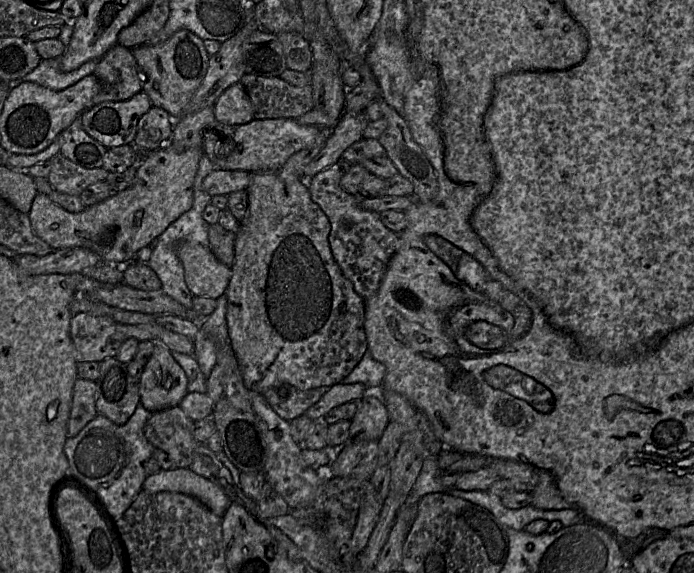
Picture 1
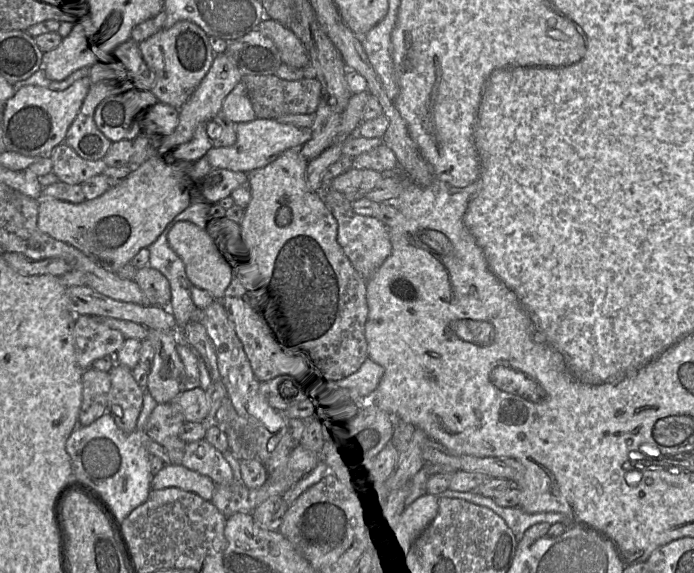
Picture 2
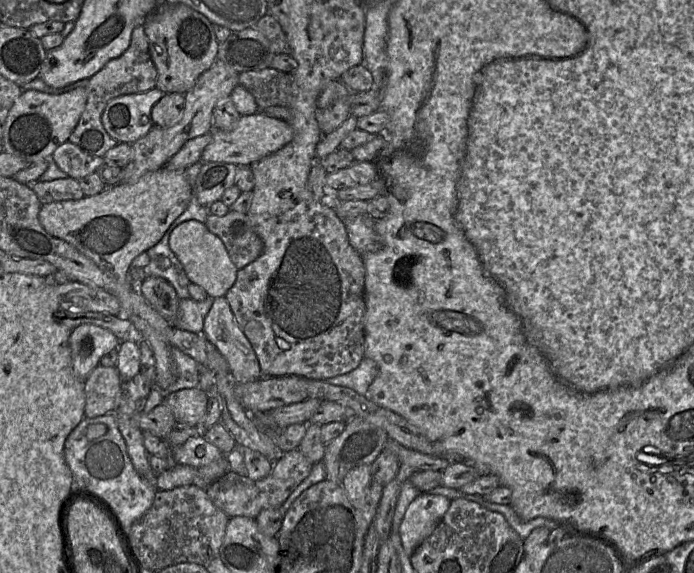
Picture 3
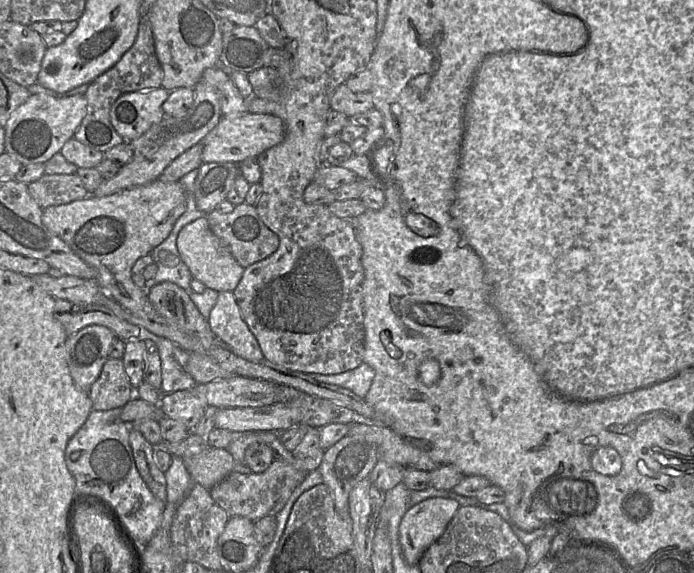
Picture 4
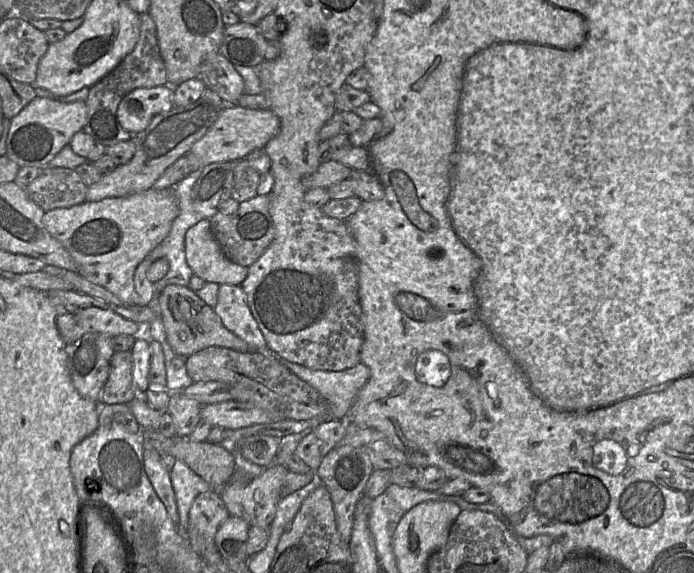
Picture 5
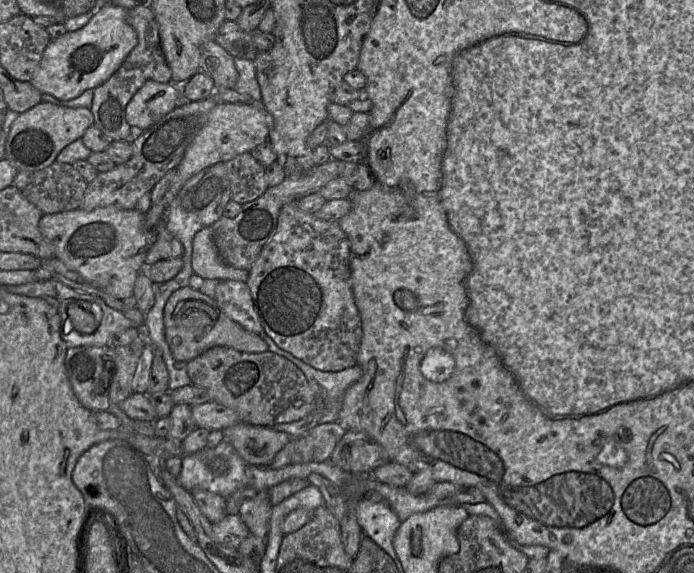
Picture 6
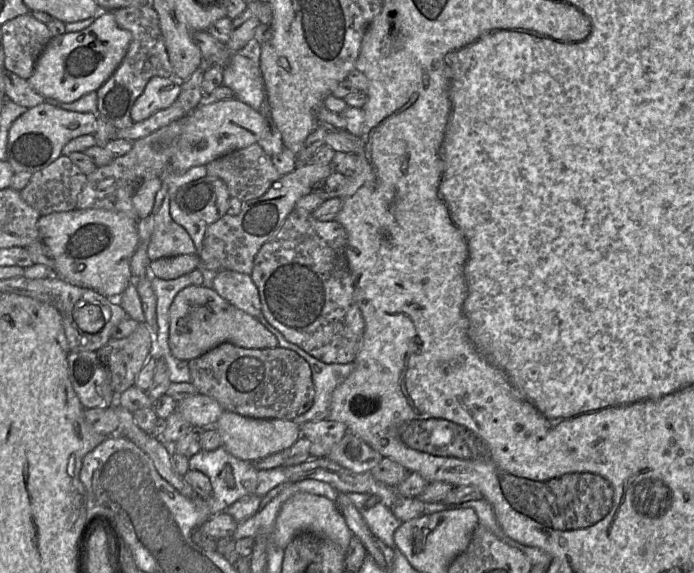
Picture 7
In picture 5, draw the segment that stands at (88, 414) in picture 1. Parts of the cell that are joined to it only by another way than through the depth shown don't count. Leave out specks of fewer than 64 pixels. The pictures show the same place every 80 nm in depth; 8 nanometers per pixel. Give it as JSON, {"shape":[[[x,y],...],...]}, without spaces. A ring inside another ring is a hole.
{"shape":[[[130,350],[113,354],[109,377],[99,394],[100,405],[129,404],[141,396],[133,384],[132,368],[133,359]]]}

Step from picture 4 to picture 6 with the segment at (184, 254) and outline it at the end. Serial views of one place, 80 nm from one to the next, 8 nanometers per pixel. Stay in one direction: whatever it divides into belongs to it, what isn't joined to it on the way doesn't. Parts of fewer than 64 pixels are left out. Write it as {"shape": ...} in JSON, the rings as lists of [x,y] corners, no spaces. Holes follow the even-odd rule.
{"shape":[[[203,227],[195,234],[192,241],[191,265],[193,272],[203,279],[246,282],[249,275],[248,270],[234,268],[222,260],[210,227]]]}

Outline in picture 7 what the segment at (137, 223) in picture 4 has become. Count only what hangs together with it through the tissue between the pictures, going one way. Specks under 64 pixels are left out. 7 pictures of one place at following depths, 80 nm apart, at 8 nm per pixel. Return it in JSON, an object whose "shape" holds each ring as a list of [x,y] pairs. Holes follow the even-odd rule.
{"shape":[[[74,209],[40,216],[37,230],[39,239],[54,257],[53,276],[117,299],[134,280],[130,261],[139,242],[137,222],[138,219],[106,209]]]}

